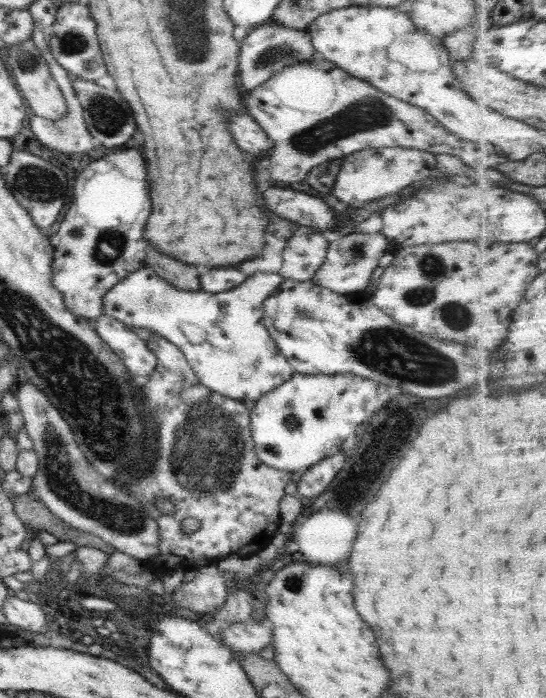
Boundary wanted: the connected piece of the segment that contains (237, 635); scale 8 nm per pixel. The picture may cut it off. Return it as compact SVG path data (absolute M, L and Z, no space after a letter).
M252 620L220 627L220 636L223 644L232 652L244 654L259 654L273 642L271 627Z

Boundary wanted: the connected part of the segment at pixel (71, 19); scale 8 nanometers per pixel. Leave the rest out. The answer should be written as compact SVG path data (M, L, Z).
M79 2L58 3L58 11L52 25L50 50L58 64L72 77L96 82L108 74L97 37L96 21L92 19L88 5Z

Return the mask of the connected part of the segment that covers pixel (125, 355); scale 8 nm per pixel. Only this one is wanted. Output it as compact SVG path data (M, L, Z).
M102 314L96 318L95 329L132 375L151 375L158 366L156 355L148 348L146 341L123 322Z

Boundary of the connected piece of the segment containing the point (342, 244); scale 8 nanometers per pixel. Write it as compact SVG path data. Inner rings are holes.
M380 232L346 234L340 240L329 242L324 262L318 267L311 281L342 295L364 294L374 269L378 266L382 256L386 254L386 250L389 250L389 242Z

